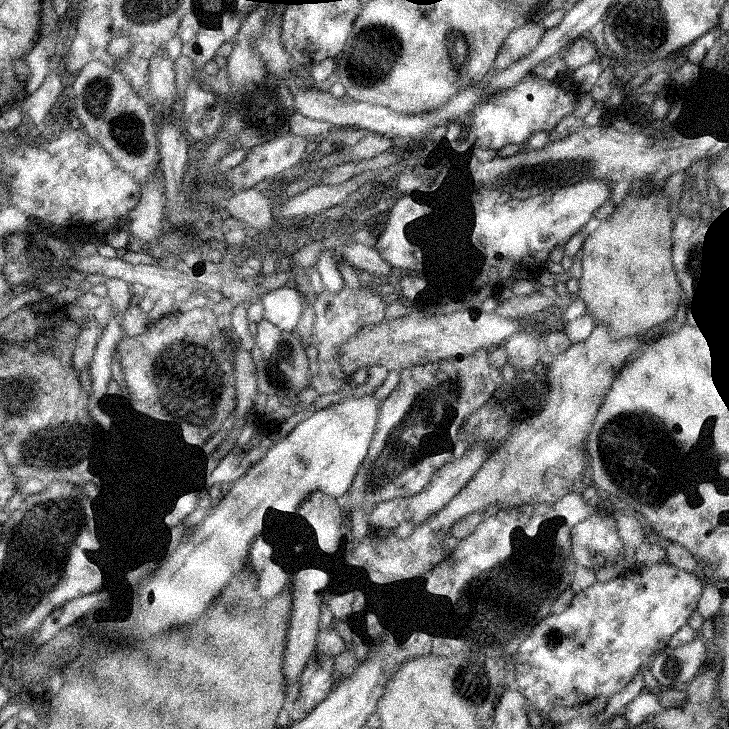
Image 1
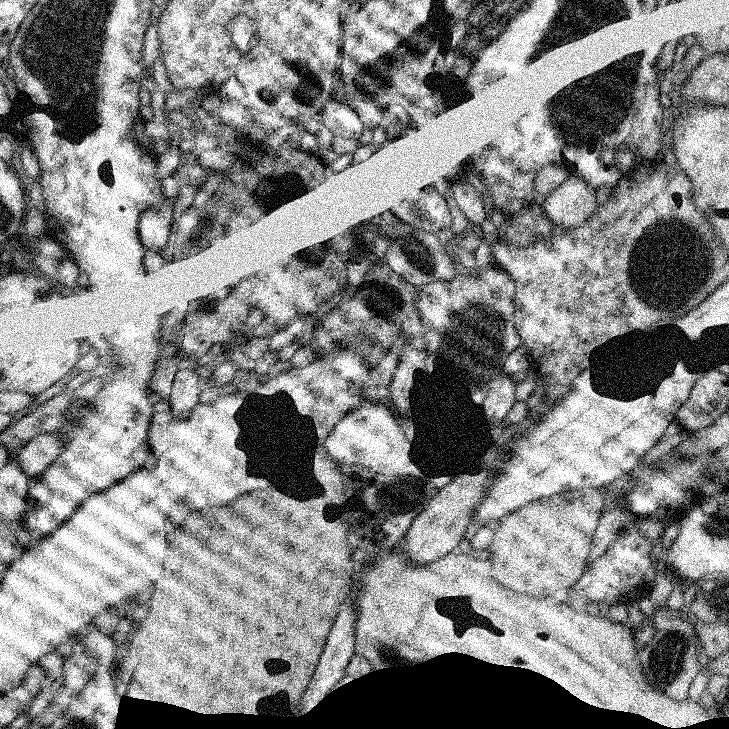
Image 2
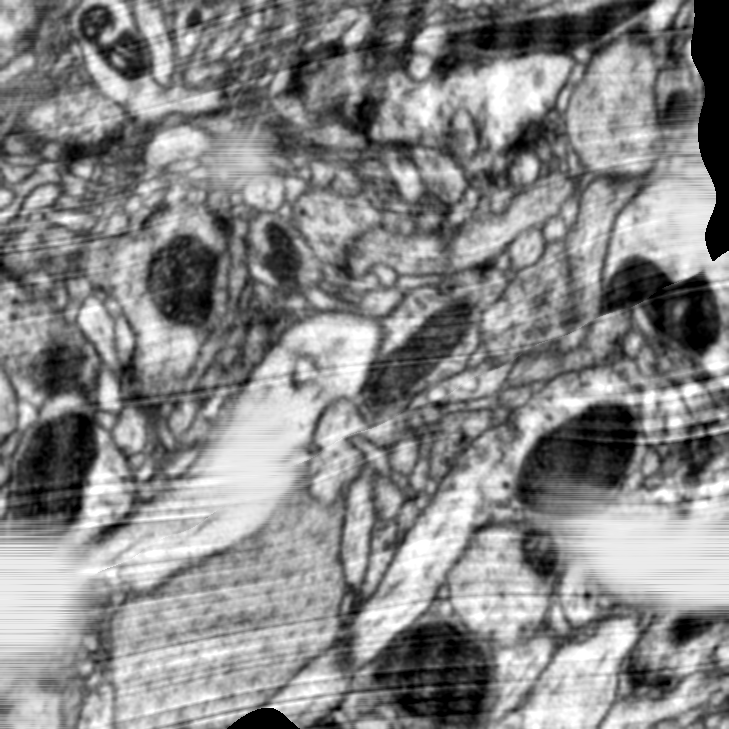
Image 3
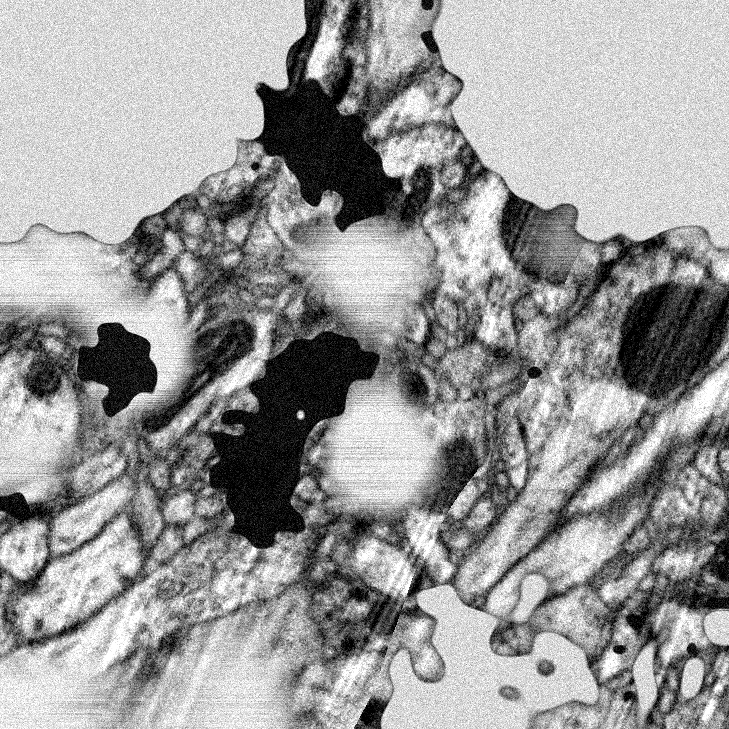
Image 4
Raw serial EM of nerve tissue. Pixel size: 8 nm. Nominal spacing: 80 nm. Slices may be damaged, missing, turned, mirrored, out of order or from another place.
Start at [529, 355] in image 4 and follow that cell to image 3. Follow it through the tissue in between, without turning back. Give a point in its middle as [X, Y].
[527, 249]

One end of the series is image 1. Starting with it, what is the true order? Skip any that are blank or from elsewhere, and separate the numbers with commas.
1, 3, 2, 4

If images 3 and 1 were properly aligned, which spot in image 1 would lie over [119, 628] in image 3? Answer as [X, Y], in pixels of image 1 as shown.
[52, 717]

